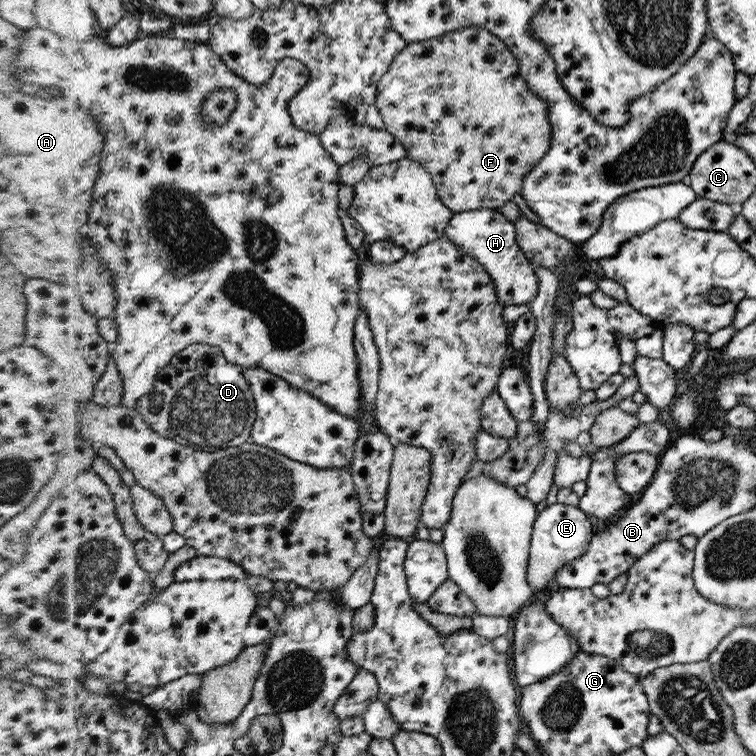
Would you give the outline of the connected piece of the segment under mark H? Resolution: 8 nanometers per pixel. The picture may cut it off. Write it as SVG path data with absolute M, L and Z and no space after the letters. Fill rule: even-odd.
M482 208L464 212L453 212L445 235L465 253L473 256L490 272L497 288L499 301L506 306L530 304L537 296L539 280L535 268L530 264L516 240L514 222L504 217L498 209Z

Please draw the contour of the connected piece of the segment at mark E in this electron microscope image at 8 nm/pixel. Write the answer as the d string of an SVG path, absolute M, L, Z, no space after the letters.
M554 503L538 513L536 523L533 525L533 540L530 547L530 568L528 581L534 589L536 597L546 597L552 591L553 578L564 565L572 563L578 557L584 555L592 541L592 522L584 514L579 506Z

